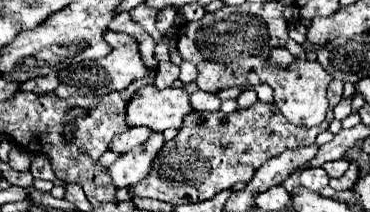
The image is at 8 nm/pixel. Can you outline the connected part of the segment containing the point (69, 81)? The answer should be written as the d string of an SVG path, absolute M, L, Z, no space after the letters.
M107 31L107 35L103 35L103 39L111 45L111 53L103 59L93 59L87 63L77 63L75 67L65 67L63 71L57 73L59 77L59 87L55 89L55 93L59 93L61 97L75 97L75 95L107 95L109 91L123 91L131 81L141 79L145 75L149 75L149 69L143 65L141 57L139 57L139 49L133 37L125 35L125 33L115 33L115 31Z

